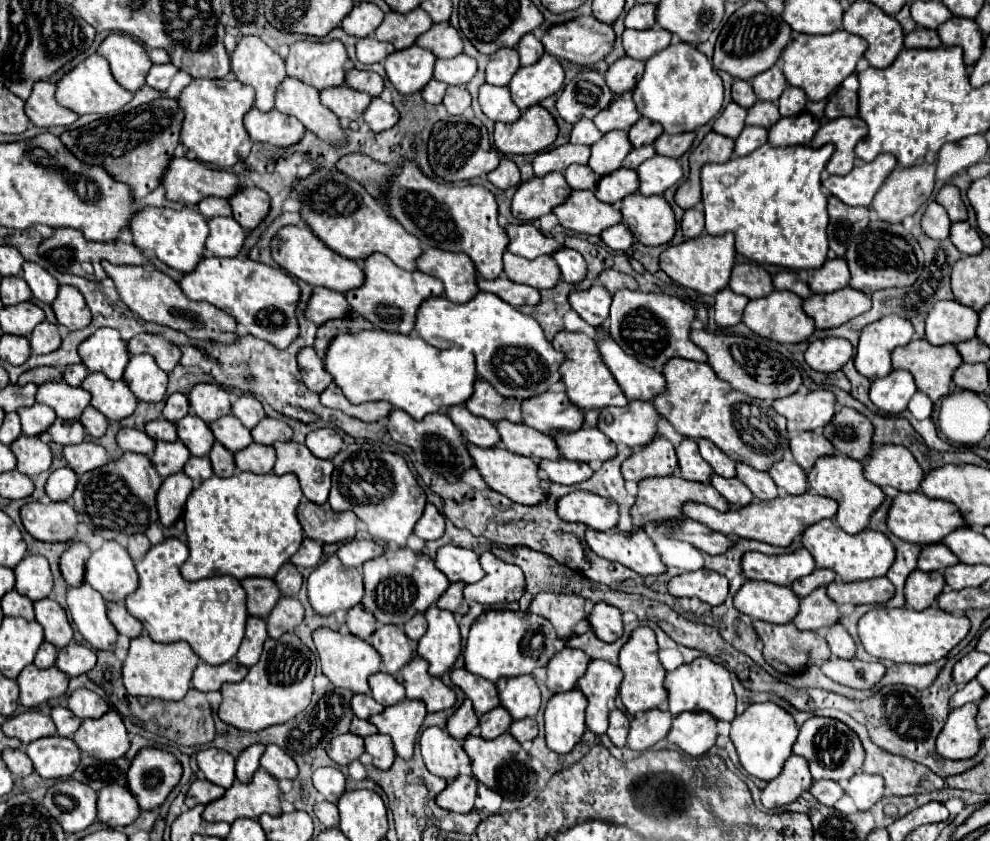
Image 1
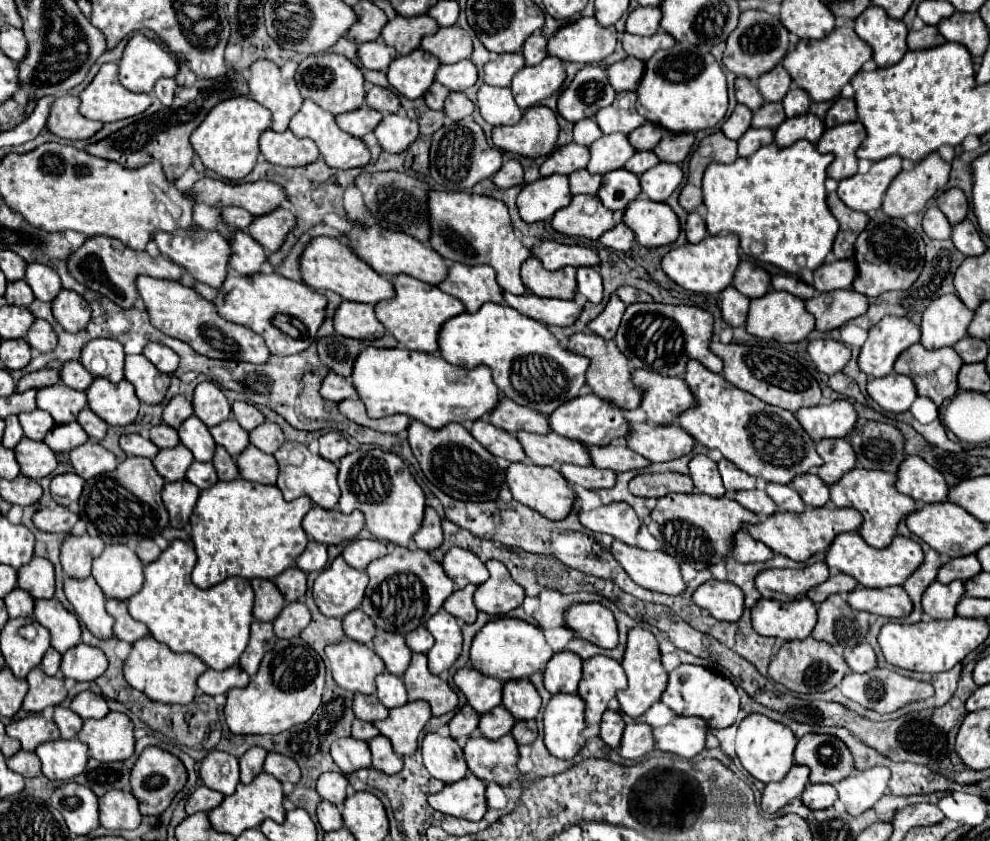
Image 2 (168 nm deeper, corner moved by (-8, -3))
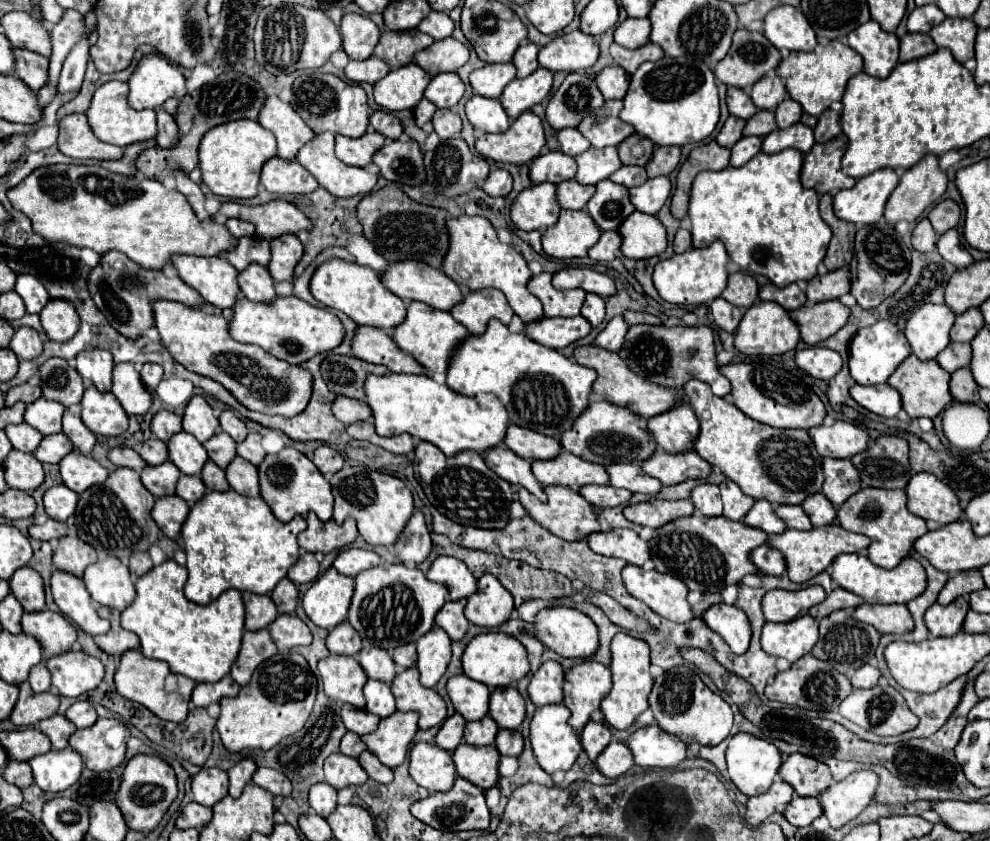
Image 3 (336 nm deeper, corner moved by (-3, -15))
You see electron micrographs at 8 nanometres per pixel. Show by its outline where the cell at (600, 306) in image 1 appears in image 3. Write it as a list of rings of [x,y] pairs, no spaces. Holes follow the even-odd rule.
[[[616,315],[616,317],[612,317],[612,319],[608,321],[608,325],[598,333],[598,337],[596,337],[594,343],[596,343],[598,347],[602,347],[602,349],[618,351],[618,349],[622,347],[622,343],[624,343],[626,331],[628,331],[626,321],[624,321],[620,315]]]

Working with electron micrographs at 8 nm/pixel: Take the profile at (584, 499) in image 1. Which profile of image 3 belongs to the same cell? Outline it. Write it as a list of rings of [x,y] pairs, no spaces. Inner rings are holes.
[[[632,529],[598,531],[594,535],[588,535],[588,545],[594,553],[620,557],[632,565],[642,565],[650,557],[648,543],[642,541]]]

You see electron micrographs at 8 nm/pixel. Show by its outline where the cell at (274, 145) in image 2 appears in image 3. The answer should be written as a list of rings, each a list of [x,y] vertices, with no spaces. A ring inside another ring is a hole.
[[[280,157],[268,159],[262,167],[260,183],[272,193],[310,193],[318,187],[314,175],[300,167],[296,161],[284,161]]]

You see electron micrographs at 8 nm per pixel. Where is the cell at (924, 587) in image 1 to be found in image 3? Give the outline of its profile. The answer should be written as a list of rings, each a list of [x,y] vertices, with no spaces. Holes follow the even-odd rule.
[[[958,597],[950,605],[934,603],[924,613],[924,623],[934,637],[948,637],[960,631],[962,621],[968,613],[968,601],[964,597]]]

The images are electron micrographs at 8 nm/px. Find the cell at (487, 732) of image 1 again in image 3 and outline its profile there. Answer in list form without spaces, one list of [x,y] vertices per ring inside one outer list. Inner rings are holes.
[[[486,715],[484,719],[466,725],[464,741],[468,745],[492,745],[496,735],[498,735],[498,725],[490,715]]]

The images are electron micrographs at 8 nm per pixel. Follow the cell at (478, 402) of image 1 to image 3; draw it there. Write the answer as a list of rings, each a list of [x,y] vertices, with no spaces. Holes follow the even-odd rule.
[[[510,425],[504,445],[524,459],[554,459],[560,453],[560,443],[554,437],[546,437],[524,427]]]

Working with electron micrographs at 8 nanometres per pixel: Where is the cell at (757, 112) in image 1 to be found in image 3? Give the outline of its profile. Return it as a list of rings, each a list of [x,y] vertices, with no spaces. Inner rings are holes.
[[[758,111],[752,119],[748,119],[746,127],[744,127],[744,135],[756,135],[756,137],[766,137],[768,133],[772,133],[776,127],[774,121],[774,111]]]

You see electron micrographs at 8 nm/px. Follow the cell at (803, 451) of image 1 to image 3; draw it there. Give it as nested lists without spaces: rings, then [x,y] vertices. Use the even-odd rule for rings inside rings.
[[[824,459],[822,471],[826,477],[822,493],[836,507],[840,507],[850,495],[860,491],[860,477],[850,459]]]

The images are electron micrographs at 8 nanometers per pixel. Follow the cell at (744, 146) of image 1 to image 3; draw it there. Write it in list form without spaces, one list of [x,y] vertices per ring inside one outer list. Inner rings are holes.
[[[742,137],[734,147],[732,147],[732,157],[730,157],[730,165],[732,167],[742,167],[744,163],[748,163],[762,147],[762,139],[760,137]]]

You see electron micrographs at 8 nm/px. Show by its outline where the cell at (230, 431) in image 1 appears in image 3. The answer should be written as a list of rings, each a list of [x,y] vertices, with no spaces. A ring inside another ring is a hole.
[[[224,431],[216,433],[214,437],[210,437],[210,439],[204,443],[204,447],[206,447],[206,451],[208,451],[208,457],[210,457],[218,467],[222,467],[222,469],[226,469],[226,467],[230,465],[230,461],[236,457],[236,443],[234,443],[234,439],[232,439],[228,433],[224,433]]]

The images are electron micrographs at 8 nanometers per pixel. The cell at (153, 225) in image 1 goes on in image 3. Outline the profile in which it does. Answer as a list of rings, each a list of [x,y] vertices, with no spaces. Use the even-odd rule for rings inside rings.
[[[172,255],[170,263],[176,267],[180,279],[194,287],[204,301],[220,309],[234,305],[240,293],[236,283],[238,271],[222,257]]]

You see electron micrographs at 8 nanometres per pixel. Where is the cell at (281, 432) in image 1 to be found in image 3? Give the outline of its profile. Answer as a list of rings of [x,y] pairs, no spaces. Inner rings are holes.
[[[250,433],[250,435],[240,443],[240,447],[238,447],[236,451],[240,453],[242,459],[250,461],[252,465],[260,465],[260,463],[264,461],[264,457],[266,457],[266,451],[264,451],[264,447],[262,447],[260,441],[262,441],[262,435],[260,435],[260,433]]]

